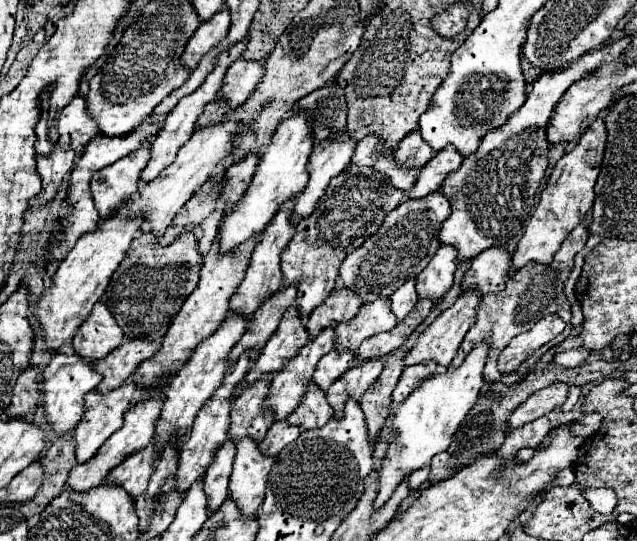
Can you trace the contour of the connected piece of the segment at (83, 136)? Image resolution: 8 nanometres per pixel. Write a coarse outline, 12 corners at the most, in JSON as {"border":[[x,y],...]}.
{"border":[[76,95],[60,111],[58,131],[64,151],[84,153],[98,135],[86,101]]}

